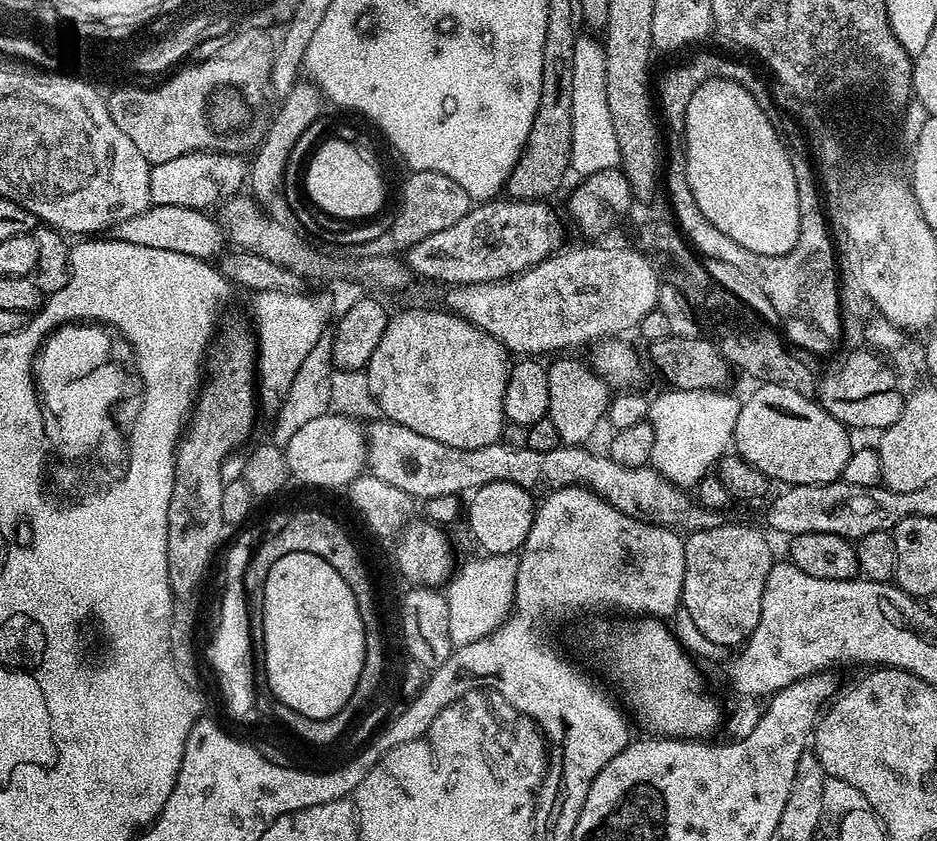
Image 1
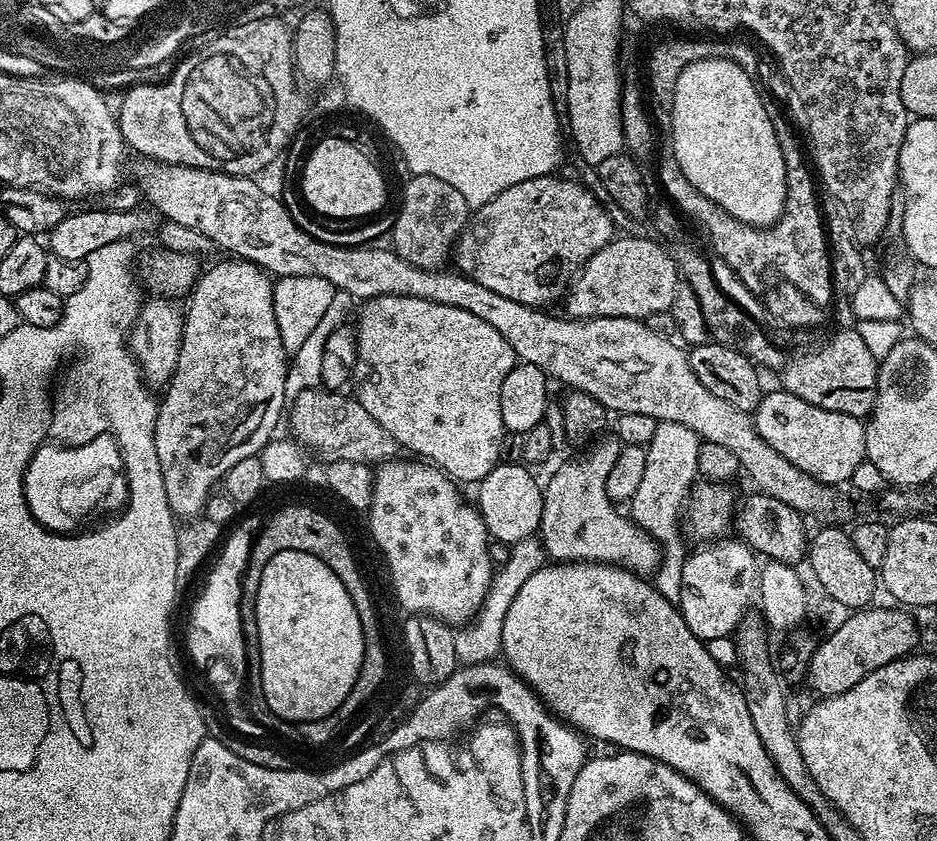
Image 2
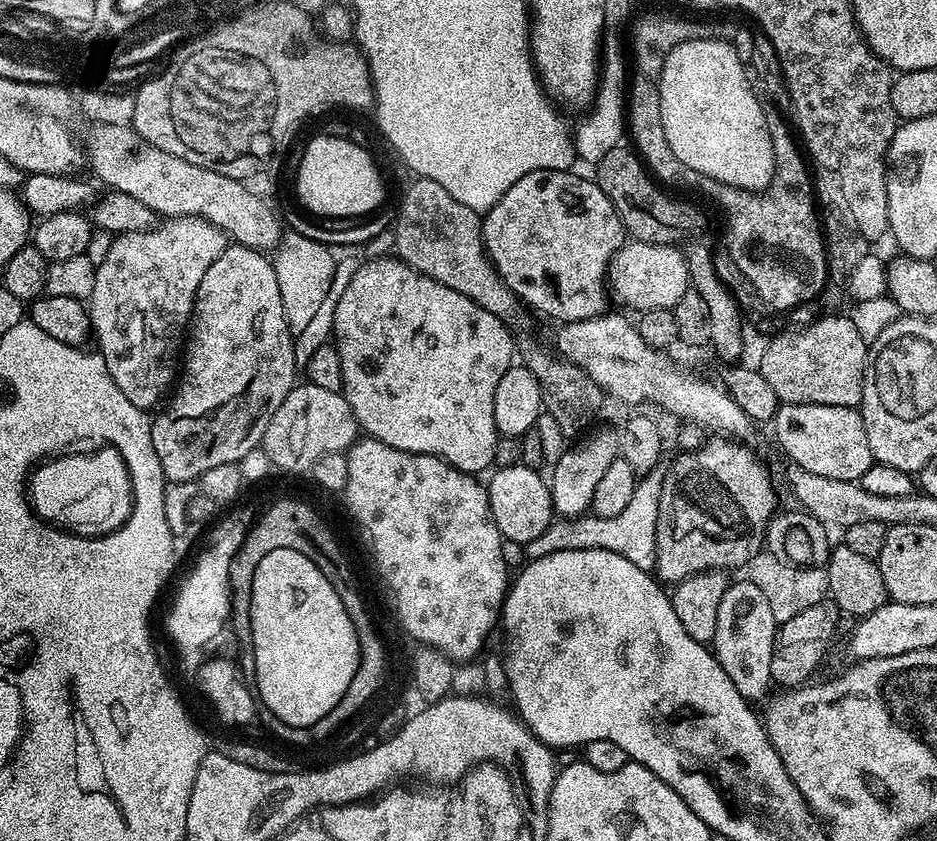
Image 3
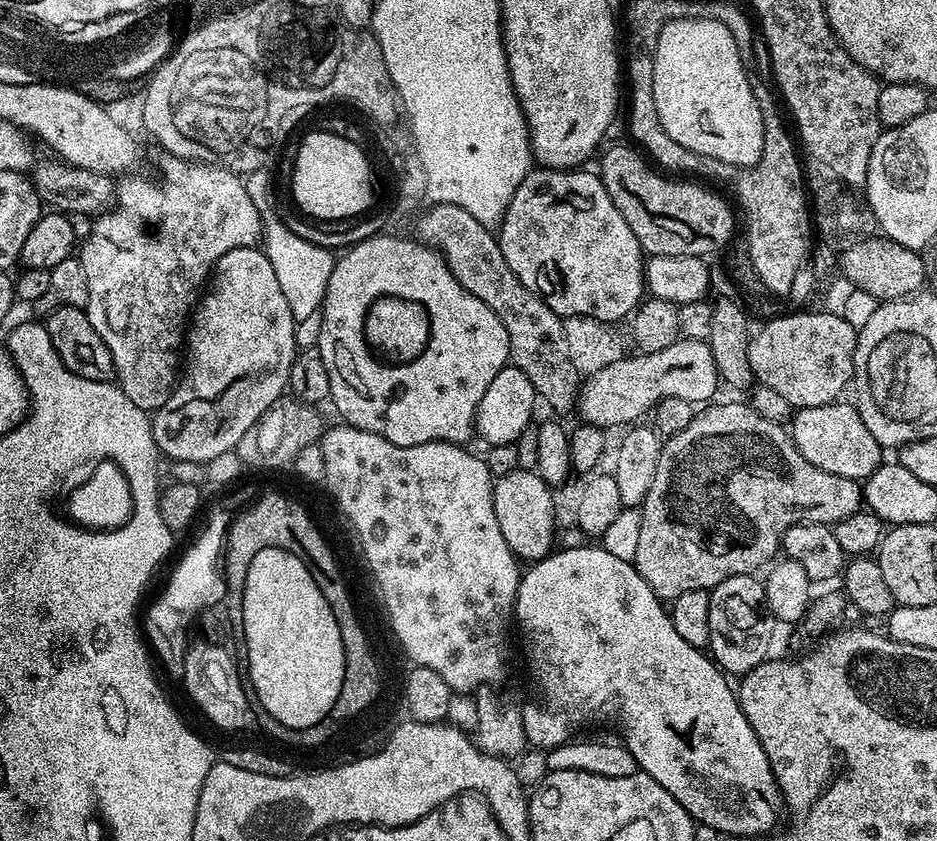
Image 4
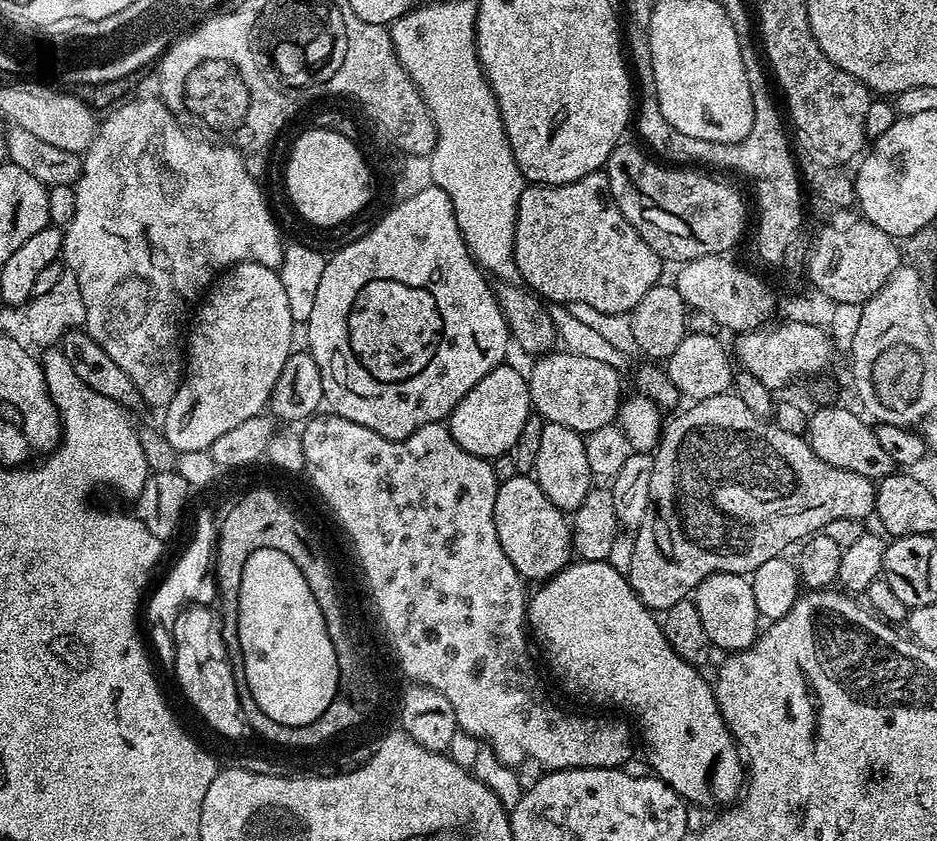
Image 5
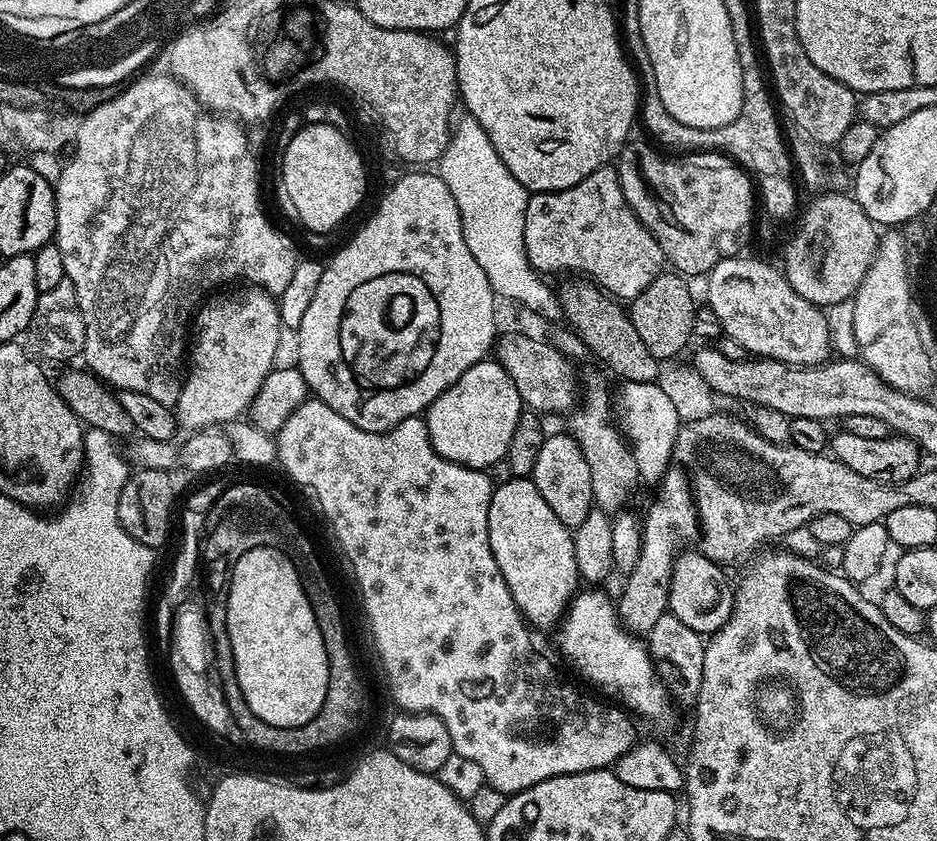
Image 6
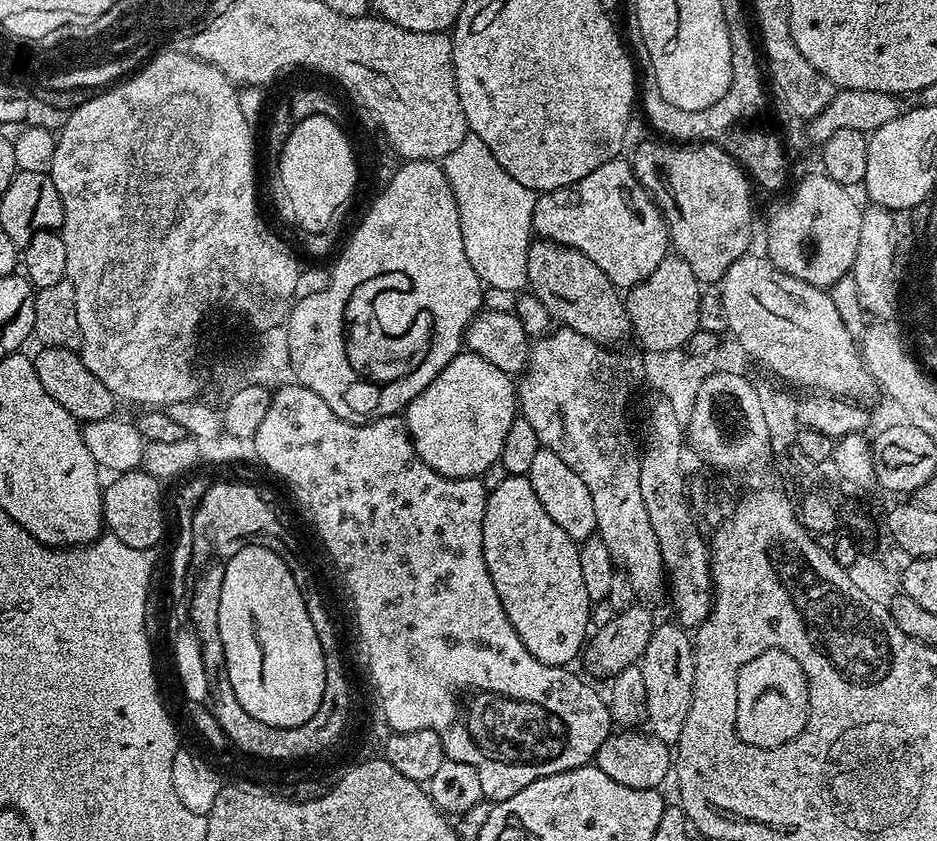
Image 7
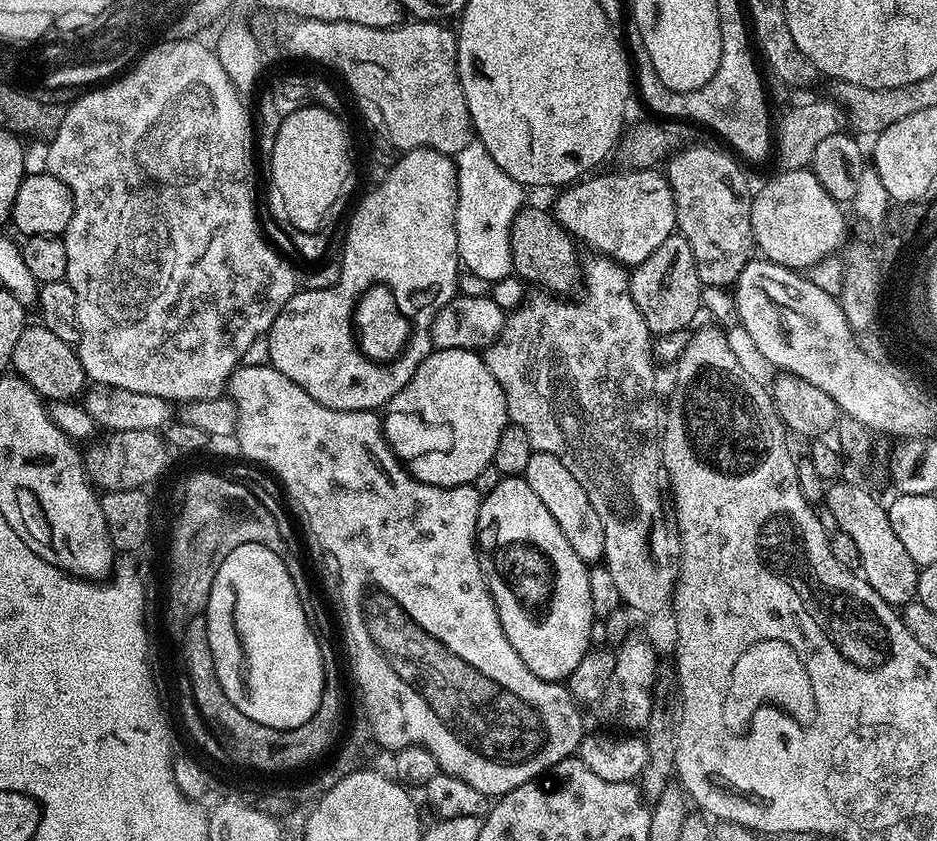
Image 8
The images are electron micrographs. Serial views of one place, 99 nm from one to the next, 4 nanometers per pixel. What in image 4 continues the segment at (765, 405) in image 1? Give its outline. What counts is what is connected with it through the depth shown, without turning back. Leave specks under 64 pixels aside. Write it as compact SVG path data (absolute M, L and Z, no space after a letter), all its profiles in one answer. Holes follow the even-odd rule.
M844 403L799 409L790 421L790 435L802 458L818 466L818 470L826 470L826 474L838 474L838 478L863 482L882 463L882 449L874 434L866 430L866 422L862 422L856 407Z

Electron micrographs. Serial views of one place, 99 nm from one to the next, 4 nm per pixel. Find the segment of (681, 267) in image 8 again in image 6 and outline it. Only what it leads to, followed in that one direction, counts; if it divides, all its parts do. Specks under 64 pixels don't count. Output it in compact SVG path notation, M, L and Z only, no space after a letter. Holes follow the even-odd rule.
M672 270L661 271L660 275L631 301L630 315L635 330L638 330L643 345L658 361L671 361L679 357L680 351L688 344L688 339L693 339L695 326L695 312L697 301L692 301L692 292L688 289L689 281L683 275Z

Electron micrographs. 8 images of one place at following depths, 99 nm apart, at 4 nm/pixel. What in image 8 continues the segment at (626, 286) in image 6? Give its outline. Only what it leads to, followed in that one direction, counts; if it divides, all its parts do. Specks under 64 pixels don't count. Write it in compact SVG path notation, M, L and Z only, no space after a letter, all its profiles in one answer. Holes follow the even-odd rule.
M656 170L623 171L601 171L565 187L557 195L561 196L556 200L554 217L571 237L580 242L585 240L592 247L593 253L607 256L609 260L614 260L621 266L635 266L646 262L646 258L650 258L650 254L654 254L654 250L658 250L658 246L662 246L662 242L666 242L666 238L677 231L676 207L672 188L661 173L659 176Z

